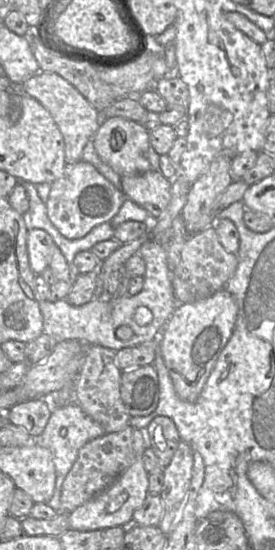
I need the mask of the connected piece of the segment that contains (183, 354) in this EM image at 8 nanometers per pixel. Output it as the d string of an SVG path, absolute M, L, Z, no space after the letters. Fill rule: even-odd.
M222 289L212 296L193 303L180 303L163 331L160 349L177 395L186 402L195 402L225 345L237 319L237 303Z

